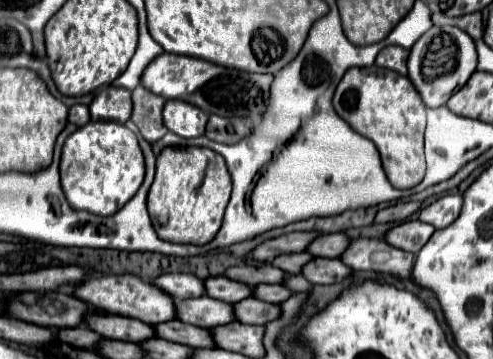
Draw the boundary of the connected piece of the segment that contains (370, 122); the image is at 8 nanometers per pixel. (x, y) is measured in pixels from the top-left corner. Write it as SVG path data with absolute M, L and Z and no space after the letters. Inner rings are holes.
M353 67L343 75L341 83L337 85L333 107L337 115L345 119L357 133L369 137L375 143L375 147L381 153L387 179L395 189L411 189L423 181L425 103L421 101L421 95L407 77L401 77L389 69ZM395 121L409 121L409 123L399 125Z

